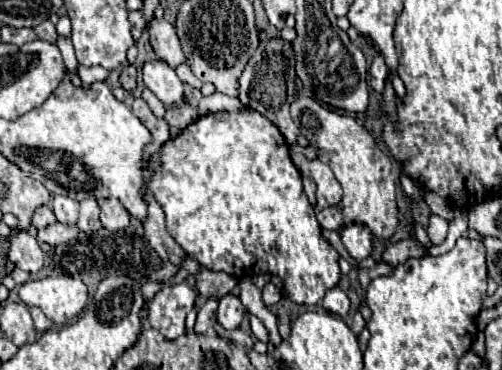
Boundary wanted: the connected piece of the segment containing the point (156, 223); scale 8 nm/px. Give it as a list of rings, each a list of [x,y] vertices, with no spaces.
[[[146,194],[146,198],[148,198],[148,220],[144,222],[144,232],[146,232],[150,246],[156,250],[156,254],[164,262],[172,262],[174,266],[182,268],[186,252],[166,230],[166,220],[164,220],[164,212],[162,212],[160,204],[148,194]]]

